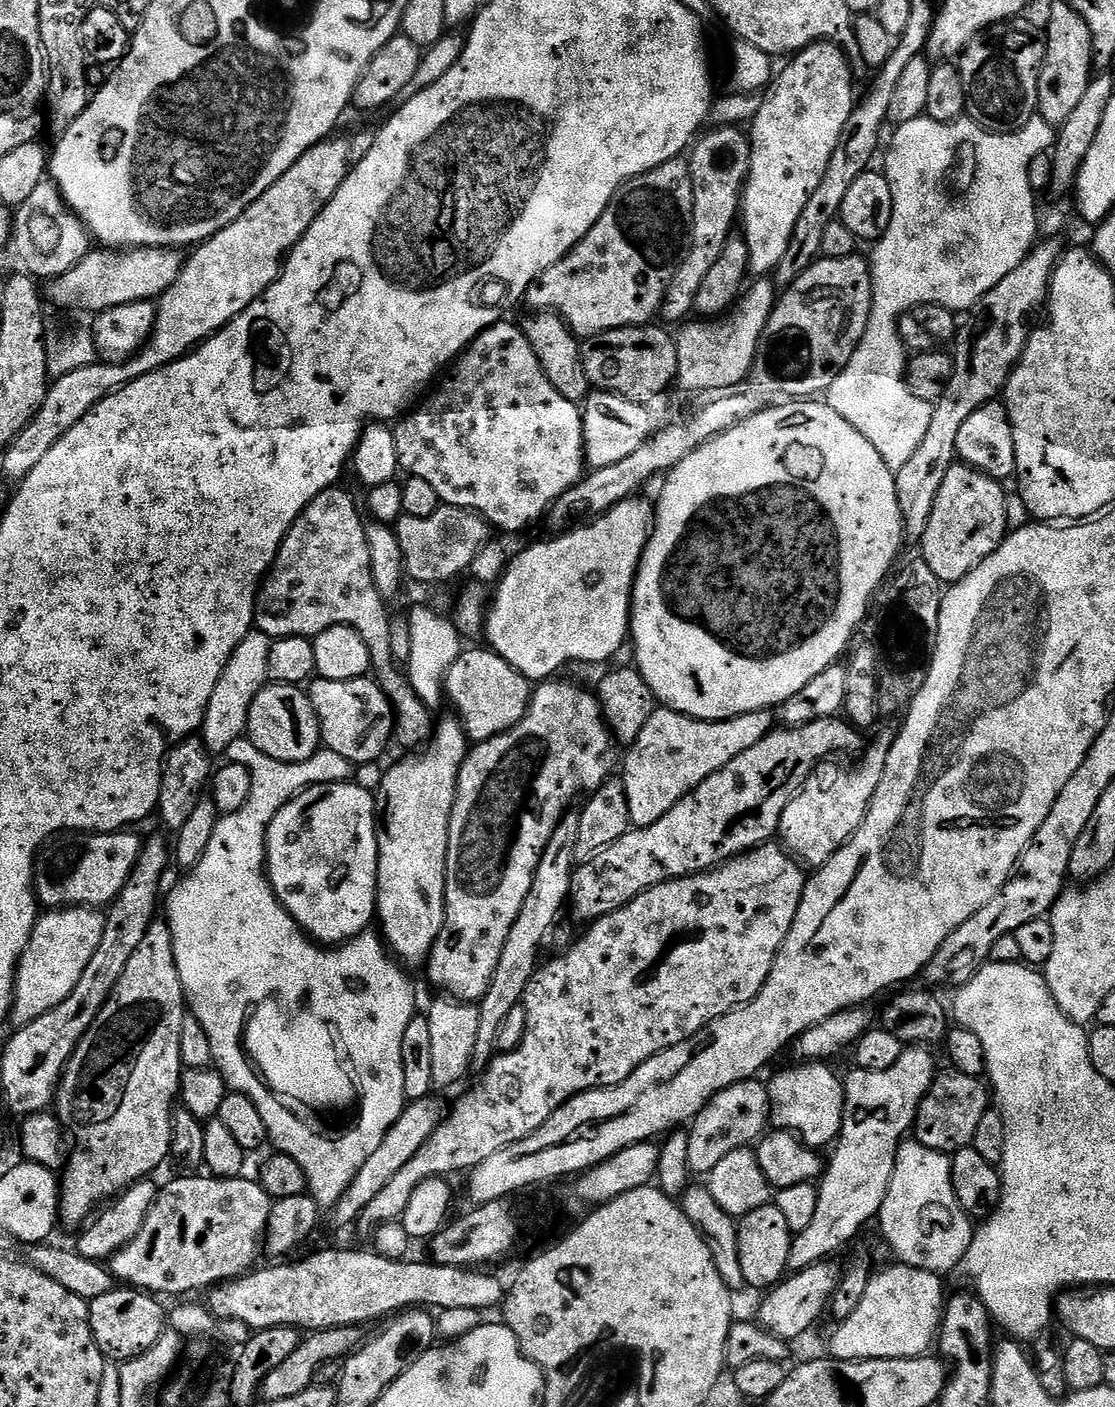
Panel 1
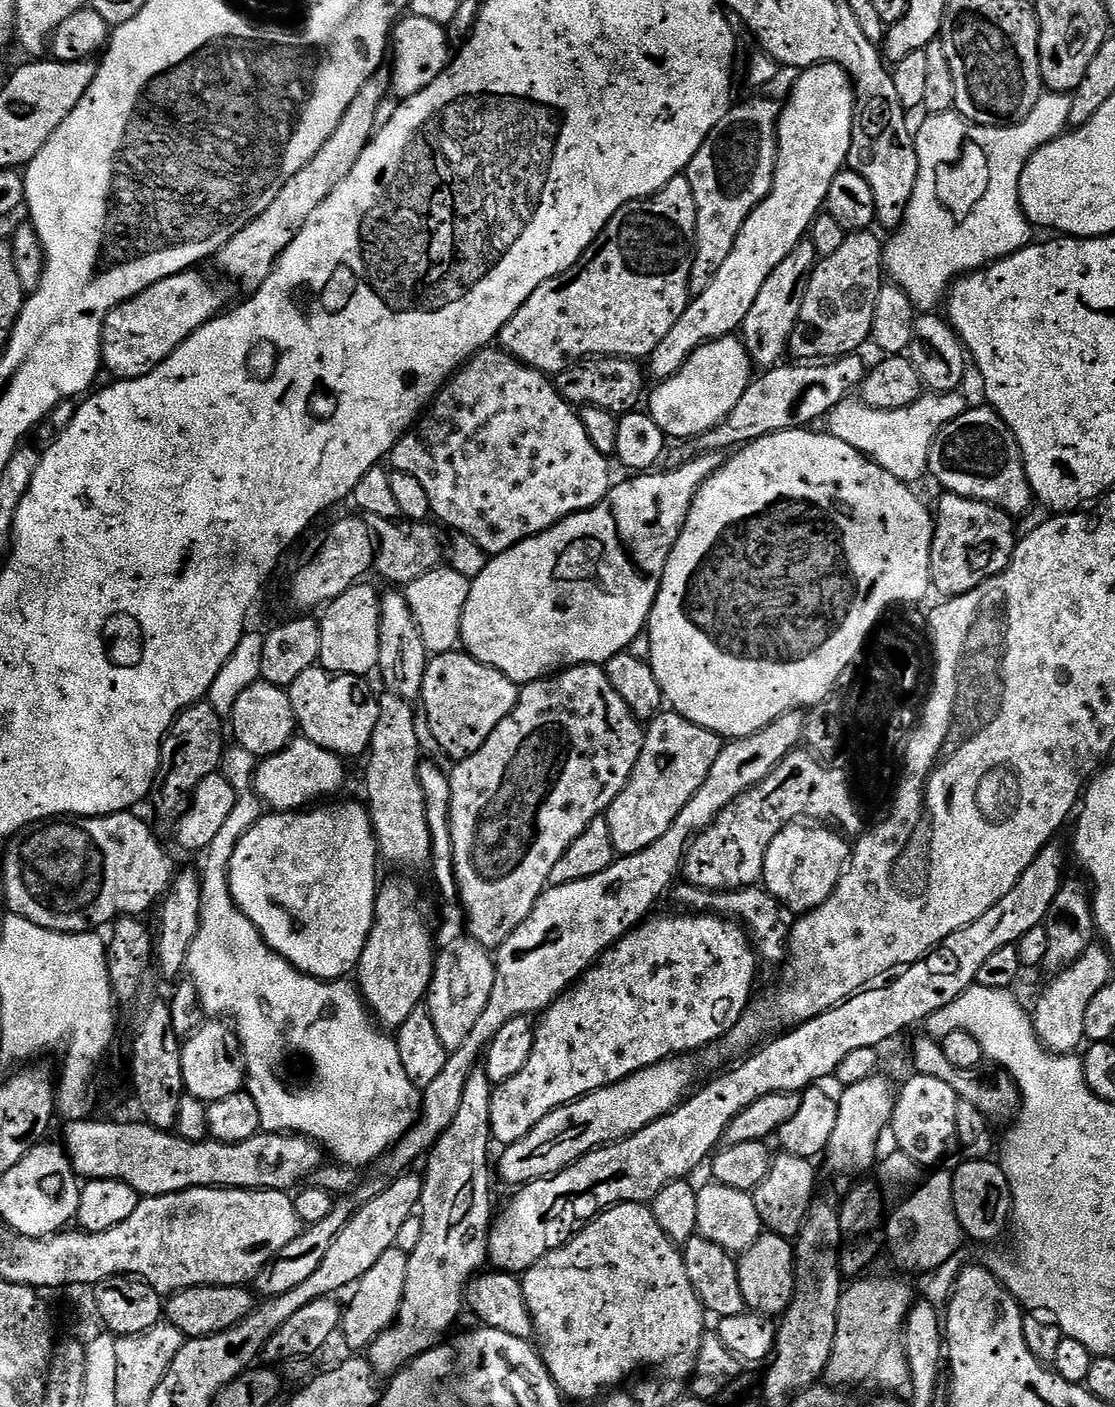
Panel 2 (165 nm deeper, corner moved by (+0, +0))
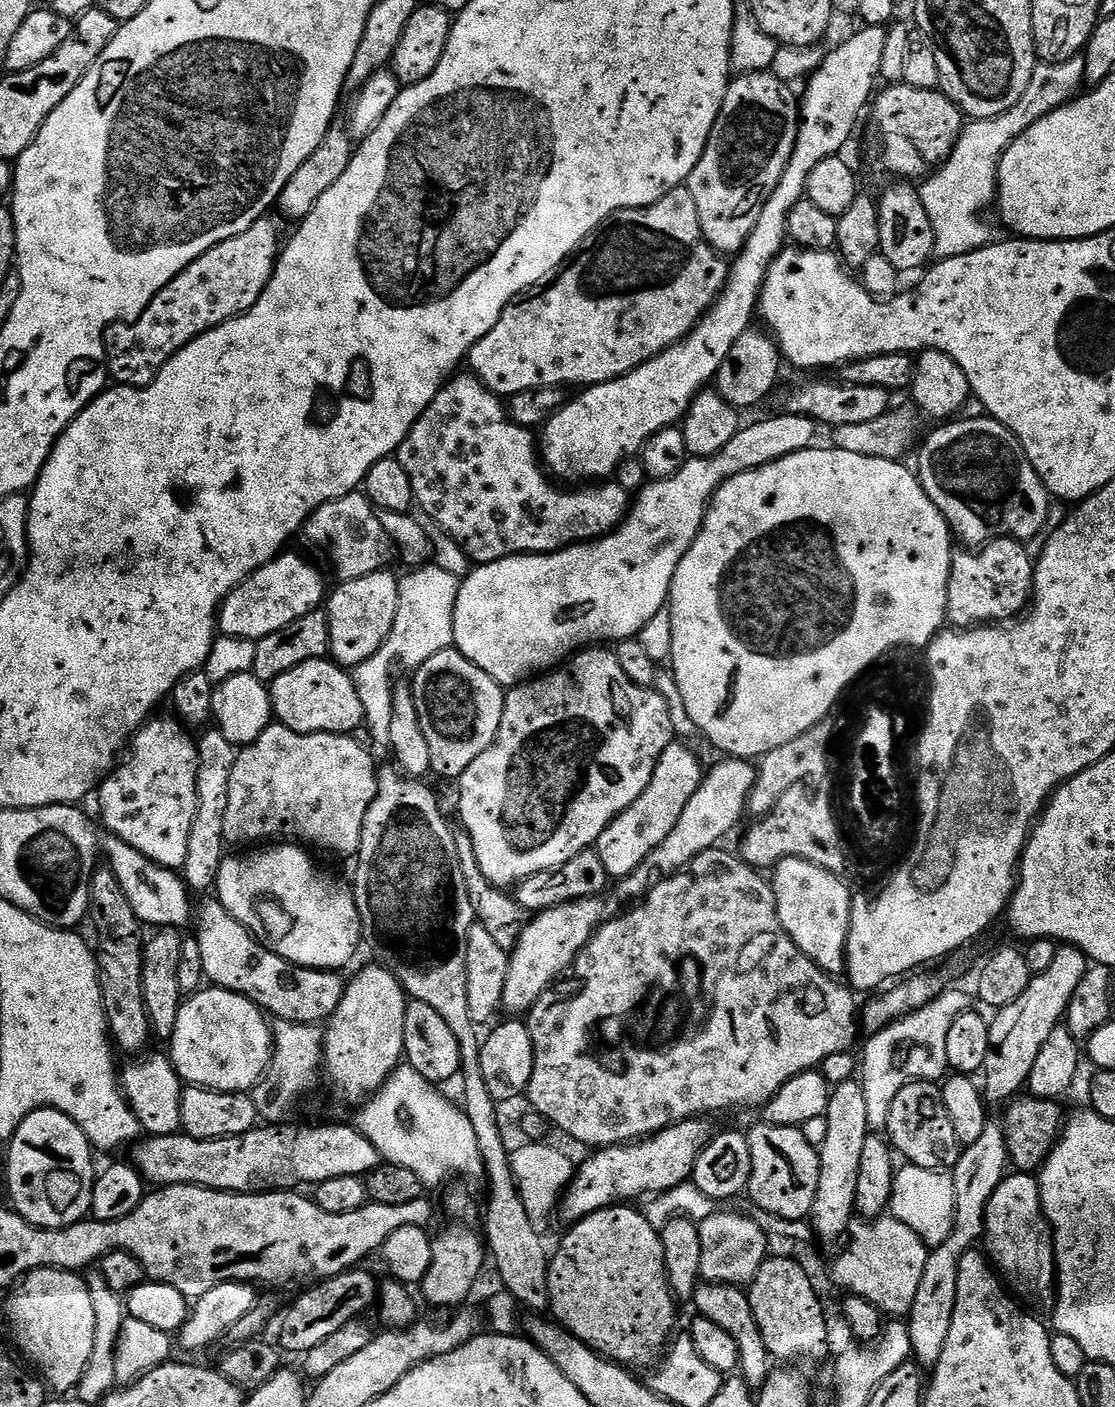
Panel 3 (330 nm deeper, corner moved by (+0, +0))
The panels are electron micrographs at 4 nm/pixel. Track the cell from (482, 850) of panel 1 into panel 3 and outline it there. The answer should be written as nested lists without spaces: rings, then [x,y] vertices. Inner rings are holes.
[[[592,646],[587,650],[581,650],[571,657],[563,666],[557,667],[555,670],[549,671],[547,674],[541,674],[525,683],[517,684],[504,697],[504,713],[502,714],[502,726],[498,730],[496,740],[482,754],[478,754],[478,758],[474,758],[474,762],[470,762],[470,766],[466,766],[466,770],[460,775],[458,787],[460,787],[460,820],[459,823],[468,831],[470,838],[474,842],[474,854],[478,858],[478,866],[482,870],[484,877],[495,888],[511,889],[520,883],[521,880],[530,878],[539,872],[550,872],[553,868],[560,868],[566,862],[573,860],[580,852],[587,852],[595,845],[597,838],[602,834],[602,830],[606,830],[606,826],[610,822],[614,822],[614,818],[618,818],[618,814],[622,814],[634,802],[638,802],[642,790],[646,790],[646,786],[650,786],[650,778],[654,778],[654,766],[658,766],[658,758],[662,758],[662,750],[666,750],[666,746],[670,746],[674,742],[674,733],[671,728],[670,707],[667,706],[666,698],[654,687],[643,688],[634,682],[630,682],[630,678],[626,678],[626,674],[622,674],[622,666],[618,666],[618,658],[615,651],[609,650],[604,646]]]

